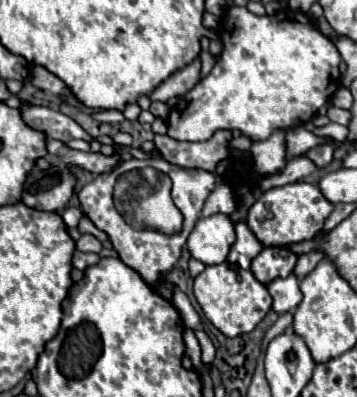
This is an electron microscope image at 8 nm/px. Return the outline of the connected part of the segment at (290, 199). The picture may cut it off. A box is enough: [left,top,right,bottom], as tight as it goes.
[247,181,333,247]

